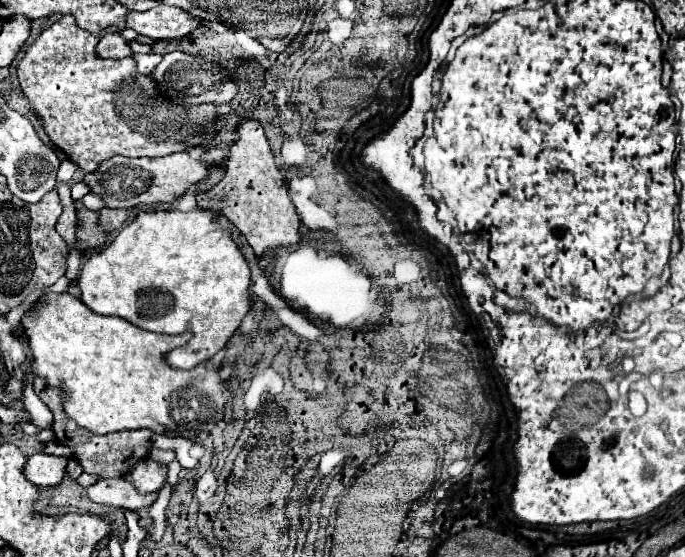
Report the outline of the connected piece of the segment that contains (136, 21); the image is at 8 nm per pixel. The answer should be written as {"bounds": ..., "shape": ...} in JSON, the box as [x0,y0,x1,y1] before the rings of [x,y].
{"bounds":[127,3,201,41],"shape":[[[159,3],[145,13],[131,11],[131,15],[127,15],[127,27],[133,27],[139,35],[147,35],[155,41],[173,41],[189,37],[201,27],[201,21],[179,7]]]}

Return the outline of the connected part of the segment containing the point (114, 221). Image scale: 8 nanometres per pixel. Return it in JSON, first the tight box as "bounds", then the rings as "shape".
{"bounds":[101,209,129,231],"shape":[[[101,209],[101,225],[107,231],[119,231],[121,225],[129,221],[129,211],[127,209]]]}

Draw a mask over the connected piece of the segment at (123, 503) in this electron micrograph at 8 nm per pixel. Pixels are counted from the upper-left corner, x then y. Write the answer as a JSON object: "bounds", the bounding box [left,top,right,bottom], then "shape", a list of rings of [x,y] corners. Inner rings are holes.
{"bounds":[89,477,157,509],"shape":[[[117,477],[117,479],[101,479],[95,485],[91,485],[89,489],[89,497],[95,503],[105,503],[105,505],[117,505],[123,509],[141,509],[141,507],[149,507],[153,505],[153,501],[157,499],[157,491],[155,493],[147,493],[143,495],[139,489],[135,489],[125,477]]]}

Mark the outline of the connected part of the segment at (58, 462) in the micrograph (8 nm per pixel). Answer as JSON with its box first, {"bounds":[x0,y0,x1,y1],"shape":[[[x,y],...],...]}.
{"bounds":[25,453,67,487],"shape":[[[39,453],[39,455],[31,455],[27,459],[27,463],[25,463],[25,477],[33,485],[53,487],[53,485],[61,483],[61,479],[65,475],[65,467],[67,467],[67,459],[65,457]]]}

